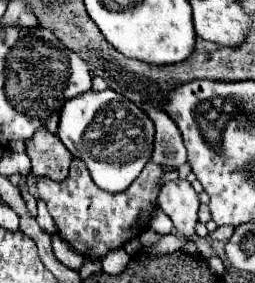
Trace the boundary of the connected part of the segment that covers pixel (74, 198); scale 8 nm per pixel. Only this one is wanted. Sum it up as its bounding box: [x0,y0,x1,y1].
[36,159,164,259]

